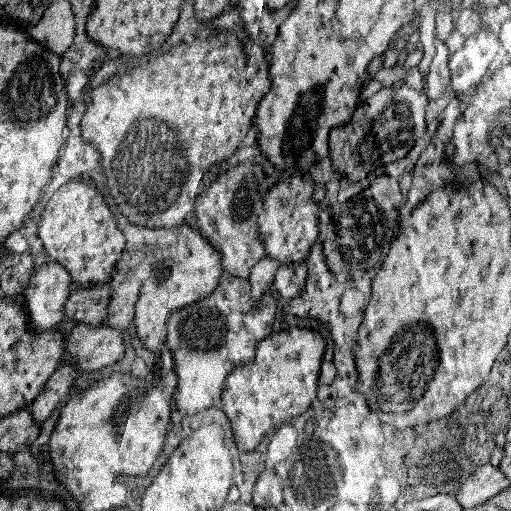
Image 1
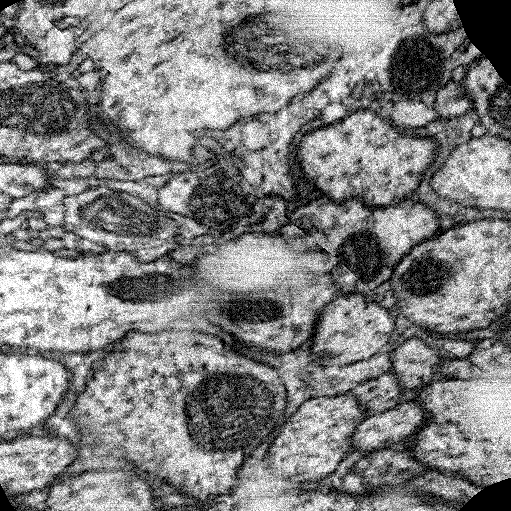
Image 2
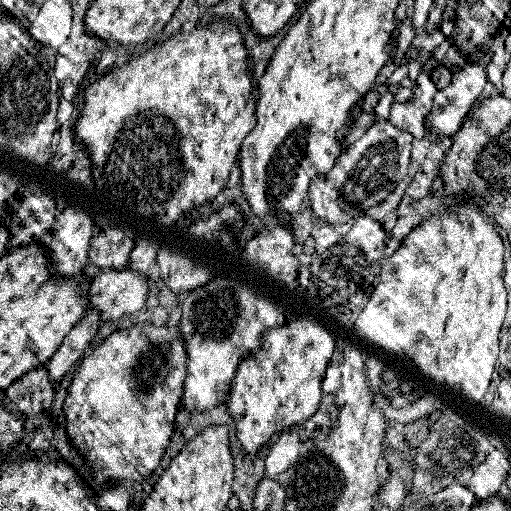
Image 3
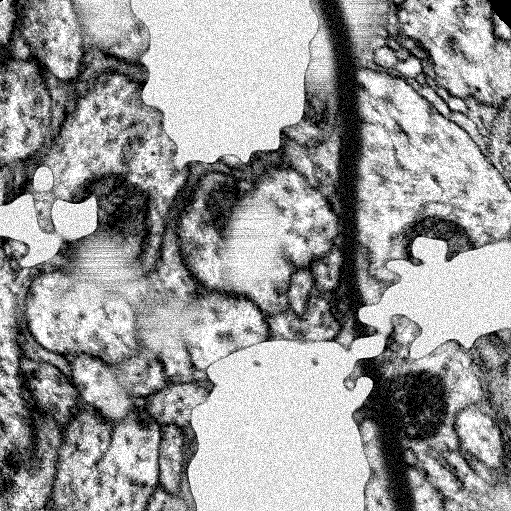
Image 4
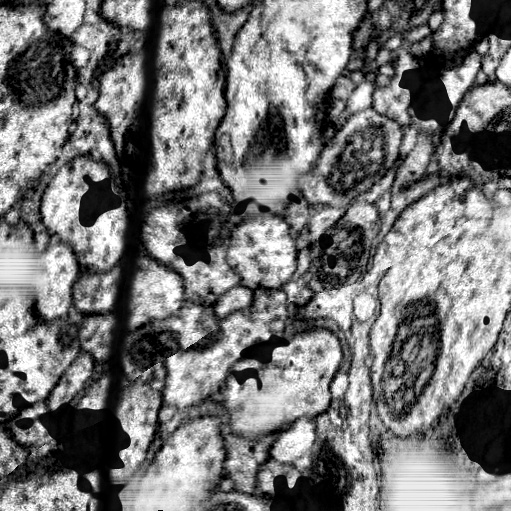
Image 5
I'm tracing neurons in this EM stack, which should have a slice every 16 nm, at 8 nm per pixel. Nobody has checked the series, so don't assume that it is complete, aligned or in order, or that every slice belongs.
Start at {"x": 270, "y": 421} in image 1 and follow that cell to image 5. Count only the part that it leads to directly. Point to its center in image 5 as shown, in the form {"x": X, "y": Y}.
{"x": 289, "y": 380}

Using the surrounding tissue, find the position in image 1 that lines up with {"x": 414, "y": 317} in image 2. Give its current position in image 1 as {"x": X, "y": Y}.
{"x": 104, "y": 382}

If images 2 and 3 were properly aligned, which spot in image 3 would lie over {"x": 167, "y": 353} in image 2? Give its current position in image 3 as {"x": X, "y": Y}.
{"x": 220, "y": 145}

